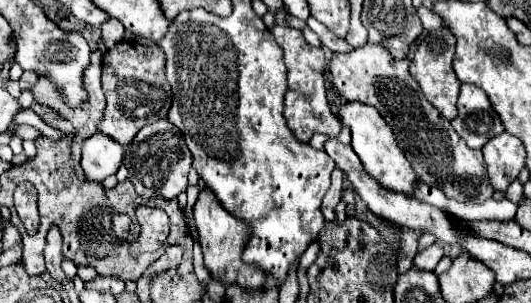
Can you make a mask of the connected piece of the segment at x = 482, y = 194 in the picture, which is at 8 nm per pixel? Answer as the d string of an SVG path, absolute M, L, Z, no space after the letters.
M365 43L351 53L337 53L331 59L333 87L347 101L359 101L375 107L397 135L401 149L407 153L415 173L427 185L439 187L447 197L457 201L483 203L493 197L493 187L487 177L487 165L481 151L469 149L463 139L423 95L419 83L409 73L409 61L395 59L383 45Z

